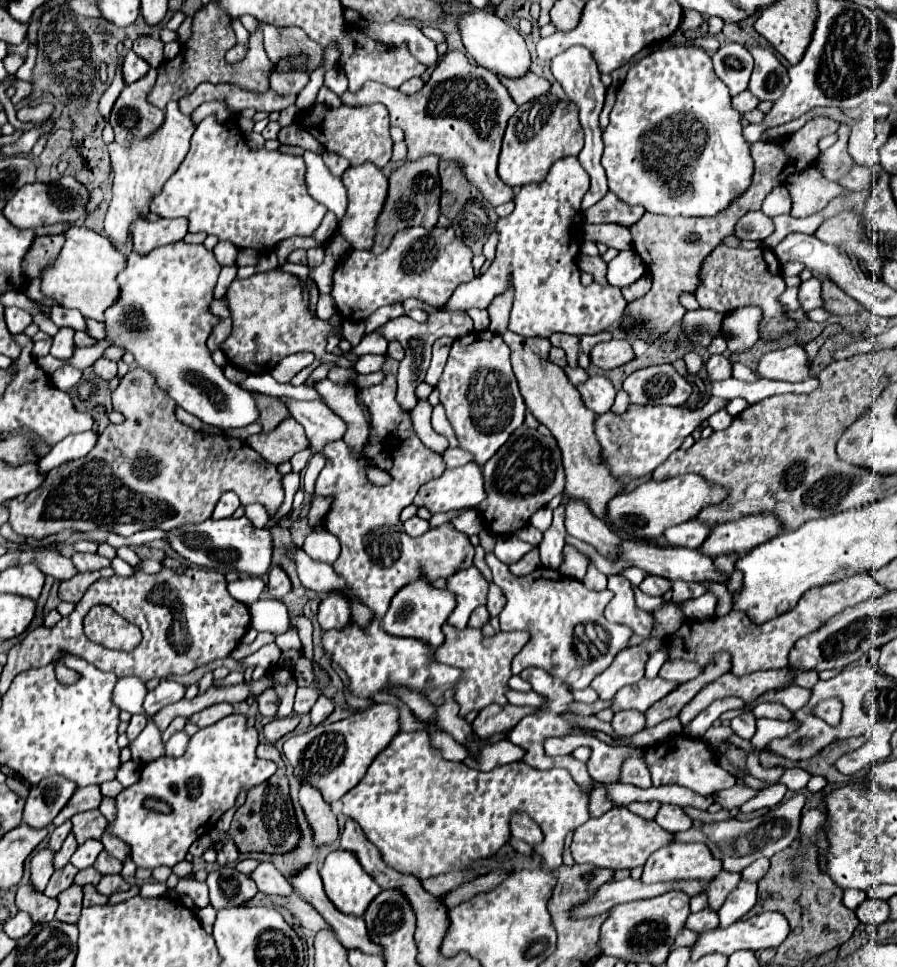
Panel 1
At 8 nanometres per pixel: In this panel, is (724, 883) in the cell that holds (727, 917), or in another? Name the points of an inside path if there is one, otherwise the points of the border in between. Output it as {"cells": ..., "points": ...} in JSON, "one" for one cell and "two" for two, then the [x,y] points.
{"cells":"two","points":[[716,911],[719,910],[723,905],[724,899],[732,893],[742,879]]}

